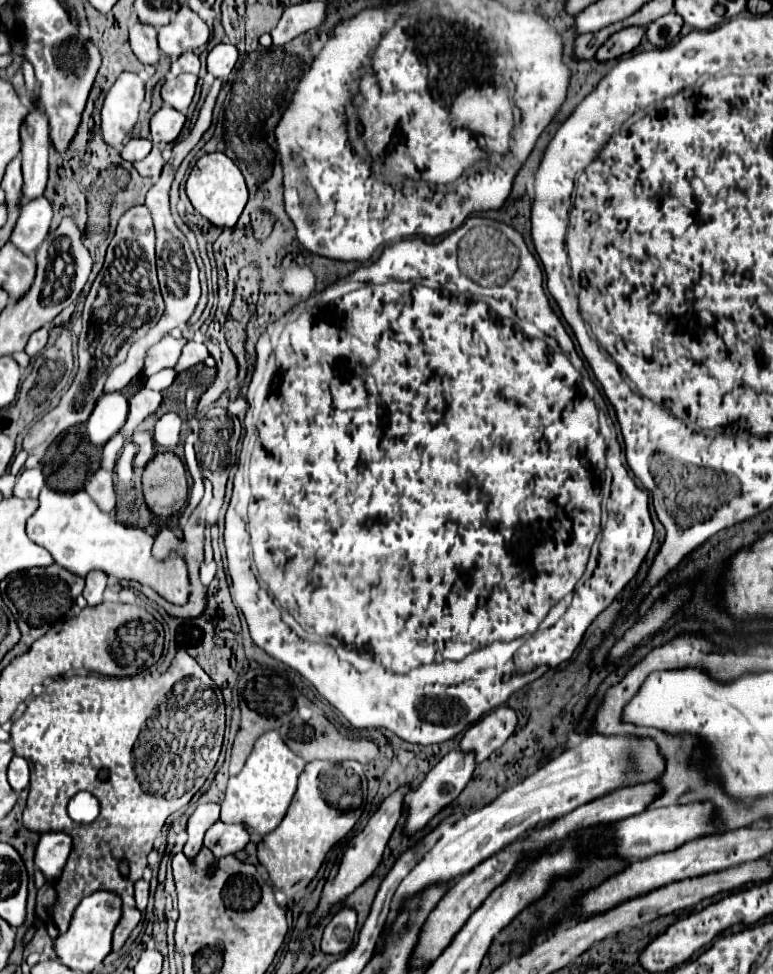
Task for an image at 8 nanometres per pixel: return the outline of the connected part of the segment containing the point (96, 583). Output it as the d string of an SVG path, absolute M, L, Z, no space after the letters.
M89 572L87 574L87 584L83 590L83 596L89 606L97 606L103 602L103 590L107 586L107 574L105 572Z

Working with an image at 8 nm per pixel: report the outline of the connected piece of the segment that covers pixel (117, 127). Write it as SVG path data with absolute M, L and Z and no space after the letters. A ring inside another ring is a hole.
M121 72L105 96L101 110L101 132L109 146L121 144L139 116L139 106L145 96L145 86L139 74Z

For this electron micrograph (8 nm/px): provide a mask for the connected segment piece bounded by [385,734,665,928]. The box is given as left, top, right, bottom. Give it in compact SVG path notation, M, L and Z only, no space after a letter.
M591 734L583 738L577 746L553 758L537 772L507 788L487 806L463 816L455 822L441 840L421 858L421 862L407 874L407 878L399 884L397 894L391 902L391 912L385 928L397 918L405 896L423 890L429 884L439 884L447 880L461 878L471 872L485 858L497 854L501 848L515 842L523 832L535 828L537 824L555 820L573 812L575 808L609 794L611 790L633 786L639 782L647 782L663 772L665 762L657 754L657 744L649 738L631 738L631 736L601 736Z

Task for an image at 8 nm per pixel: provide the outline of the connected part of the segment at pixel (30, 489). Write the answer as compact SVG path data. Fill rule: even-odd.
M25 468L19 476L17 476L17 484L13 488L13 496L17 498L37 498L39 490L45 484L45 476L41 472L41 468Z

